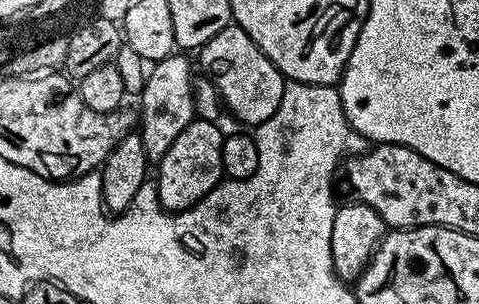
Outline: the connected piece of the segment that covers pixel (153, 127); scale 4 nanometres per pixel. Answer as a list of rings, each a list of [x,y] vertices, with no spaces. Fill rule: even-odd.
[[[174,52],[163,61],[152,63],[151,69],[145,76],[145,86],[139,95],[139,101],[141,101],[139,133],[143,140],[145,155],[153,164],[158,164],[163,160],[164,154],[171,148],[171,144],[175,143],[176,137],[195,119],[195,71],[193,72],[189,67],[188,60],[180,56],[185,57]]]

